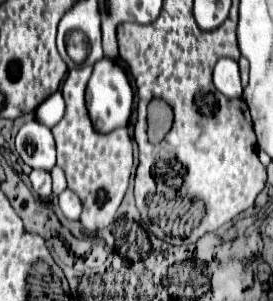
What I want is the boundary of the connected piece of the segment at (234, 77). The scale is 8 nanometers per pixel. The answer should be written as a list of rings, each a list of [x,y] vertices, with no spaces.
[[[220,58],[214,66],[214,86],[226,96],[226,98],[240,98],[242,96],[242,84],[240,84],[240,72],[238,62],[232,58]]]

